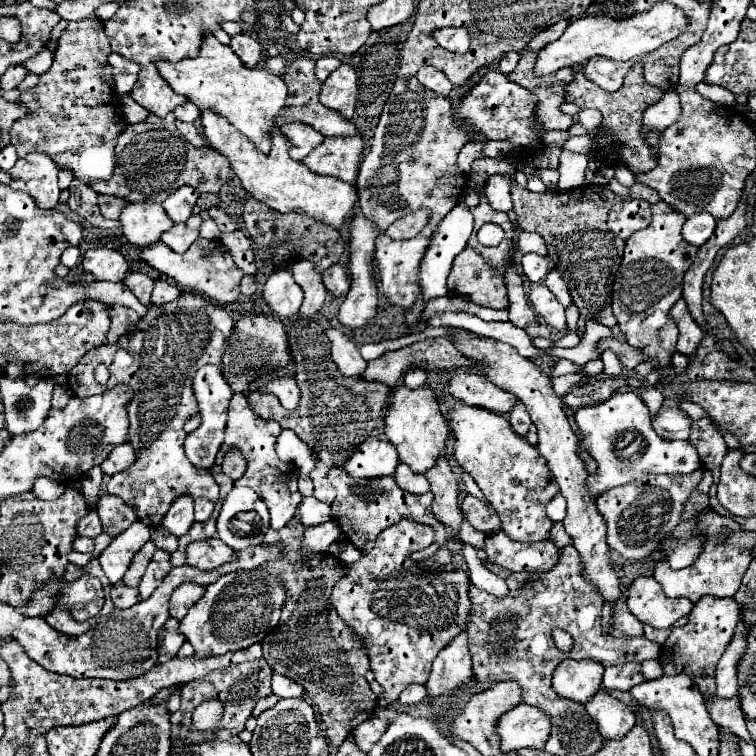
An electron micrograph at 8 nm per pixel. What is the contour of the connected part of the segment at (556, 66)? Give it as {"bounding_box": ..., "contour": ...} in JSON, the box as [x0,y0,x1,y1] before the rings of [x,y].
{"bounding_box":[535,2,687,76],"contour":[[[667,2],[653,6],[645,14],[637,14],[637,16],[629,16],[629,18],[583,16],[583,18],[573,20],[559,40],[549,42],[545,48],[541,48],[537,52],[535,74],[537,76],[549,76],[561,68],[577,66],[577,64],[585,62],[593,56],[607,56],[607,58],[613,58],[619,62],[639,58],[643,54],[653,52],[661,44],[665,44],[669,38],[679,36],[685,30],[685,26],[687,26],[685,14]]]}

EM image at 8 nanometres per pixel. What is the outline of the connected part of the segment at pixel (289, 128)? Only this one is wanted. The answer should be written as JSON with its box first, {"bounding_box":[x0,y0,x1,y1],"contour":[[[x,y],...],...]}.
{"bounding_box":[281,122,325,160],"contour":[[[303,122],[285,124],[281,130],[287,138],[291,138],[291,158],[295,160],[309,156],[311,150],[315,150],[315,146],[319,146],[325,140],[323,134],[319,134],[313,126]]]}

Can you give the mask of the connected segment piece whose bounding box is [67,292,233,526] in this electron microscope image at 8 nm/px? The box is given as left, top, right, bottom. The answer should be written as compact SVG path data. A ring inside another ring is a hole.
M183 292L175 302L167 306L151 306L149 314L141 318L139 326L135 326L133 332L123 336L115 344L103 344L95 350L89 350L81 362L69 372L69 388L75 396L85 398L93 394L103 394L115 386L129 386L133 388L133 448L135 448L135 462L109 478L107 492L123 498L127 504L135 506L139 520L147 526L159 526L163 516L167 514L173 500L179 496L191 496L191 498L207 498L217 500L219 498L219 486L205 468L193 466L185 452L183 452L183 438L185 430L183 424L191 414L197 414L197 402L193 398L193 378L195 372L205 364L221 366L221 356L227 350L227 340L233 332L233 320L229 312L221 306L215 306L213 302L207 302L199 294ZM97 364L105 364L109 368L109 382L105 386L97 384L93 378L93 370Z

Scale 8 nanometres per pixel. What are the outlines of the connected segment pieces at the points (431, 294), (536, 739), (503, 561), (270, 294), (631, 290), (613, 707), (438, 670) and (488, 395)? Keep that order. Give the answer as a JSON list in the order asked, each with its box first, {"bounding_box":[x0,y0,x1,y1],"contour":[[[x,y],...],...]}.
[{"bounding_box":[405,203,474,326],"contour":[[[458,203],[448,214],[439,222],[437,230],[433,232],[431,240],[429,240],[429,246],[421,258],[421,264],[419,264],[419,296],[415,300],[415,304],[405,312],[405,324],[411,326],[415,324],[421,314],[423,314],[423,308],[427,306],[427,302],[431,302],[433,298],[439,298],[439,296],[445,296],[447,294],[447,274],[451,270],[451,264],[455,260],[455,256],[467,246],[467,240],[471,236],[474,228],[474,218],[470,212],[470,209],[464,203]]]},{"bounding_box":[495,704,551,750],"contour":[[[519,704],[507,710],[497,720],[495,730],[501,740],[501,750],[519,750],[519,748],[541,750],[547,742],[551,722],[539,708]]]},{"bounding_box":[485,530,557,572],"contour":[[[503,530],[485,538],[487,562],[509,572],[545,572],[557,562],[557,546],[551,540],[541,542],[515,542]]]},{"bounding_box":[263,268,303,318],"contour":[[[283,268],[267,278],[263,300],[279,318],[291,318],[299,312],[299,306],[303,302],[303,290],[293,282],[291,272]]]},{"bounding_box":[613,200,699,368],"contour":[[[665,200],[653,204],[651,212],[651,224],[625,240],[625,254],[613,284],[613,314],[625,340],[631,346],[641,348],[647,358],[655,358],[661,368],[665,368],[671,364],[669,356],[677,342],[677,326],[669,318],[669,308],[681,298],[683,274],[695,260],[699,248],[683,240],[681,228],[685,214],[671,208]]]},{"bounding_box":[583,690,635,740],"contour":[[[599,690],[595,698],[585,702],[583,706],[595,720],[599,734],[605,740],[619,740],[627,734],[627,730],[631,730],[631,726],[635,726],[633,710],[603,690]]]},{"bounding_box":[425,632,471,696],"contour":[[[463,632],[439,652],[439,658],[435,658],[433,662],[425,688],[429,696],[453,694],[455,690],[469,686],[471,678],[471,654],[467,650],[467,632]]]},{"bounding_box":[449,374,517,414],"contour":[[[455,374],[449,380],[449,392],[469,406],[481,406],[499,414],[509,412],[517,402],[511,392],[497,388],[484,375],[479,374]]]}]

